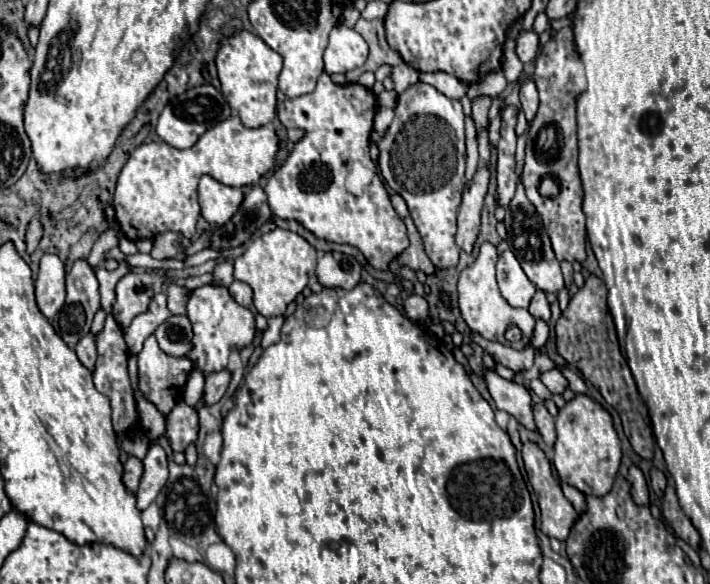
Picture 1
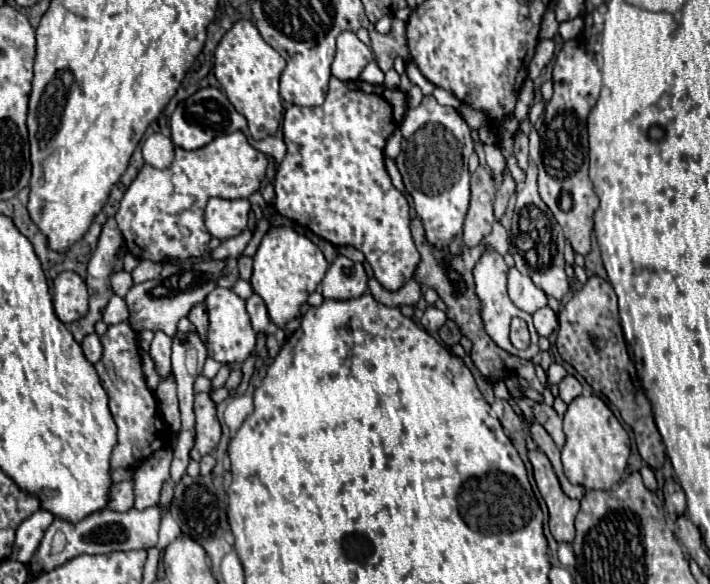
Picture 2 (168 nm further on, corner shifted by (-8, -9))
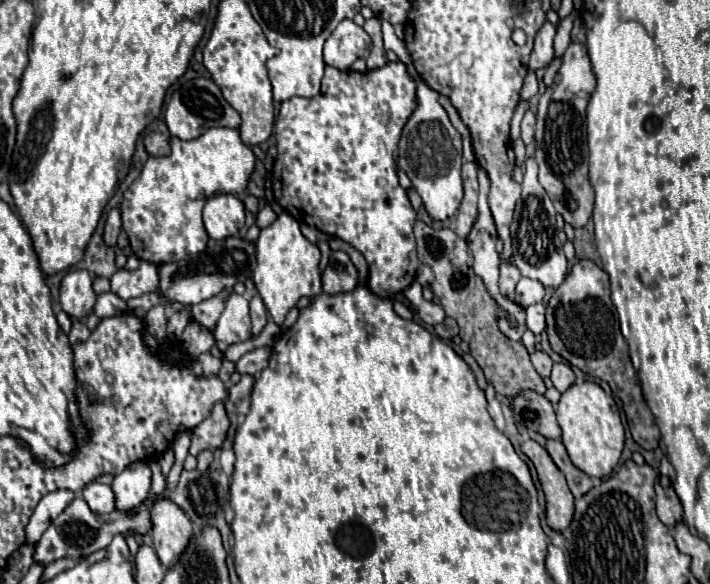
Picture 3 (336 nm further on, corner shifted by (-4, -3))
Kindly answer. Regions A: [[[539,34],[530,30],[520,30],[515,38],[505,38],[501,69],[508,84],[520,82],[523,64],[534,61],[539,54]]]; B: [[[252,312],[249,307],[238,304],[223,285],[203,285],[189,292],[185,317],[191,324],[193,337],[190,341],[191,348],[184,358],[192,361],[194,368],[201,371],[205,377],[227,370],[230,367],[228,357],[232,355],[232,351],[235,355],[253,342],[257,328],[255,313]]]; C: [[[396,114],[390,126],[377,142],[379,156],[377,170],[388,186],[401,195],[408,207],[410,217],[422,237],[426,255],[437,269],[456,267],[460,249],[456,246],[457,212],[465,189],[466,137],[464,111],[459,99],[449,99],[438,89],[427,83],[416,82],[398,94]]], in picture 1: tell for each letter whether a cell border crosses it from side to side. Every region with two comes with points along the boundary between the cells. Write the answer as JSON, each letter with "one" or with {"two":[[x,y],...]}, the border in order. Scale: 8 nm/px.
{"A":{"two":[[515,38],[515,55],[522,64]]},"B":"one","C":"one"}

